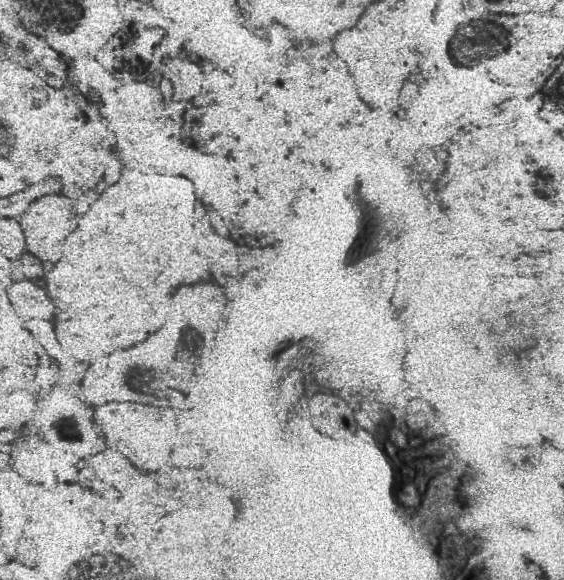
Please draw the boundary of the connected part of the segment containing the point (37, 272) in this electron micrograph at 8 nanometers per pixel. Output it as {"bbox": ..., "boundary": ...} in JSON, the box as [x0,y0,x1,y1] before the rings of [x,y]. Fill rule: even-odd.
{"bbox":[18,254,46,282],"boundary":[[[24,254],[24,256],[18,260],[18,264],[20,264],[22,274],[24,274],[28,280],[34,280],[34,282],[44,280],[44,276],[46,276],[46,272],[44,272],[44,264],[42,264],[36,256],[32,256],[32,254]]]}

